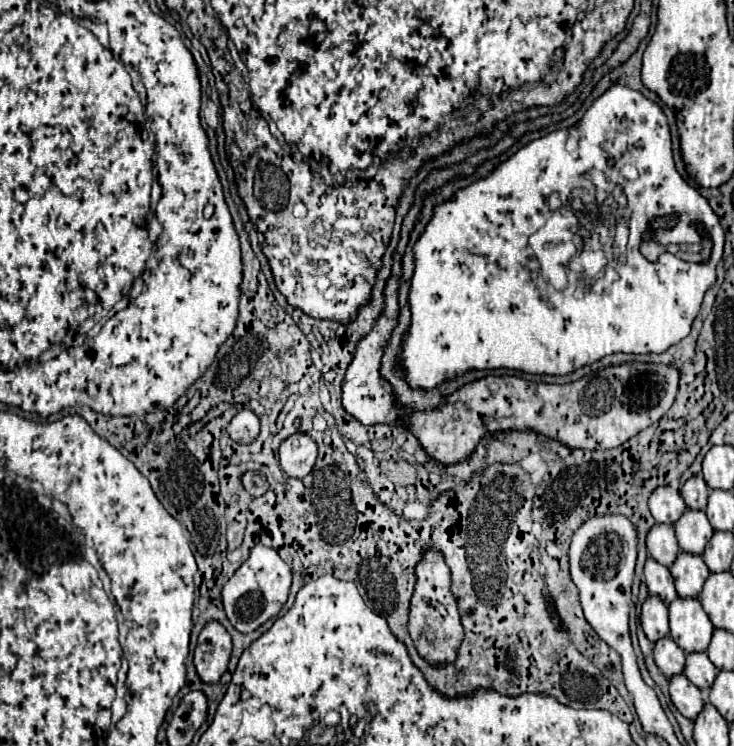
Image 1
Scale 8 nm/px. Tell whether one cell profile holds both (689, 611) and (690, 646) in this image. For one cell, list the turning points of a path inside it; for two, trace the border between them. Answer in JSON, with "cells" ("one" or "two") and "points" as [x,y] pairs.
{"cells":"one","points":[[688,629]]}

